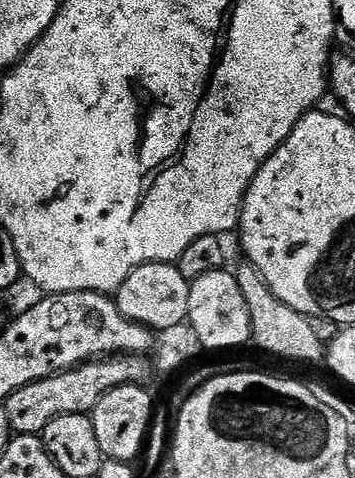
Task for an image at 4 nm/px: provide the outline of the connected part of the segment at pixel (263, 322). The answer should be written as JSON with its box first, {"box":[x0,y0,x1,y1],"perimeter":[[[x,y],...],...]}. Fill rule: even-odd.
{"box":[235,263,323,360],"perimeter":[[[242,263],[235,275],[239,282],[239,290],[243,290],[243,298],[247,298],[247,310],[251,314],[251,340],[265,352],[273,356],[282,356],[285,360],[317,360],[323,356],[323,340],[317,337],[313,329],[314,321],[308,316],[291,310],[265,285],[264,278],[253,269],[252,264]]]}

